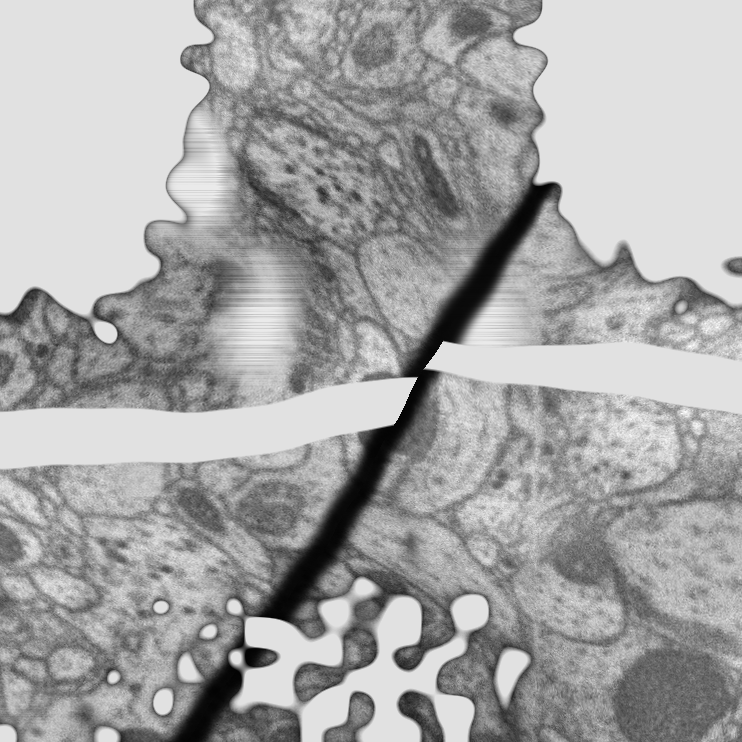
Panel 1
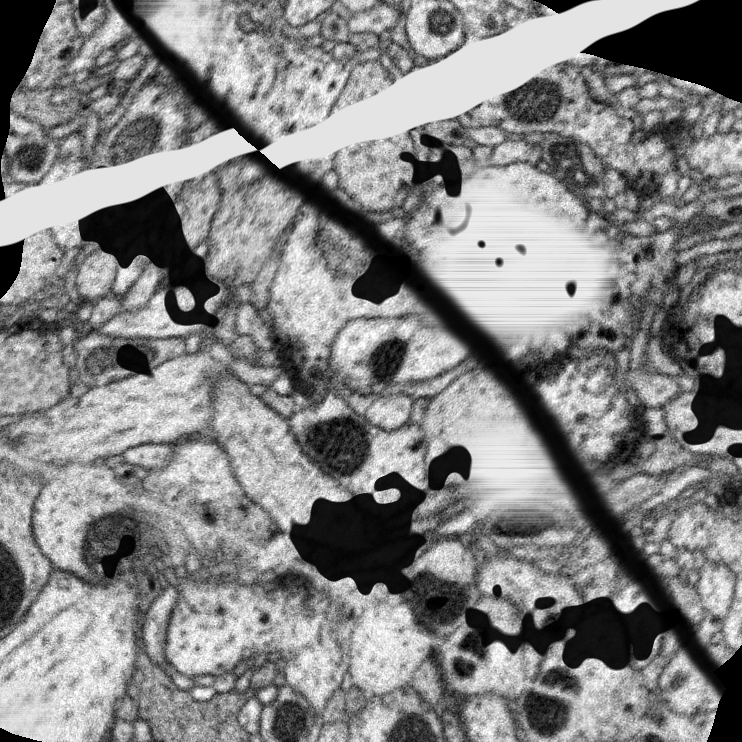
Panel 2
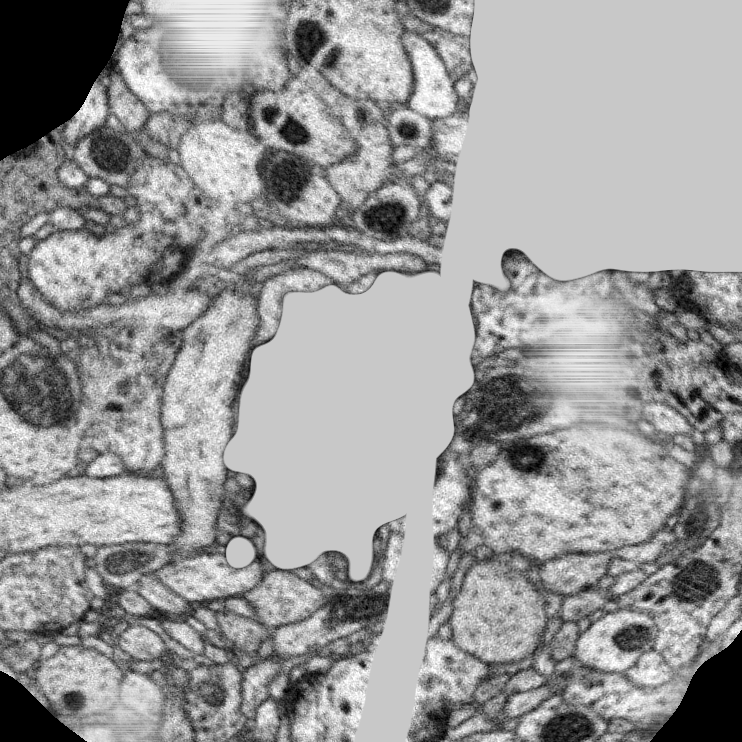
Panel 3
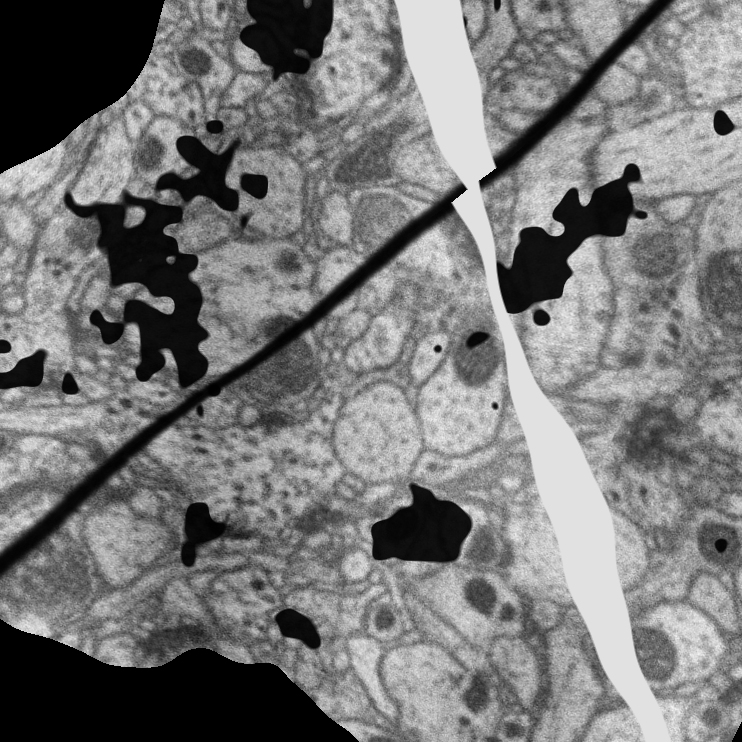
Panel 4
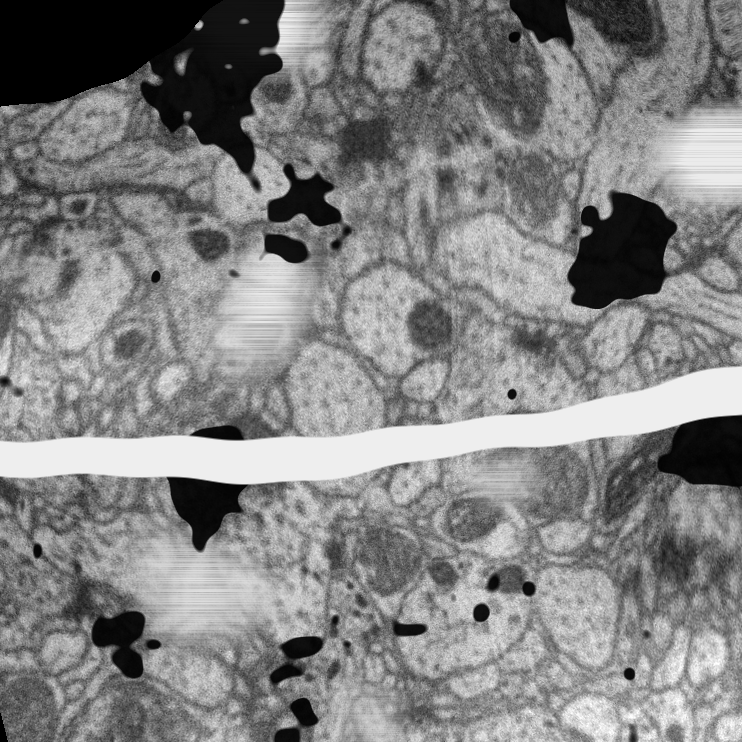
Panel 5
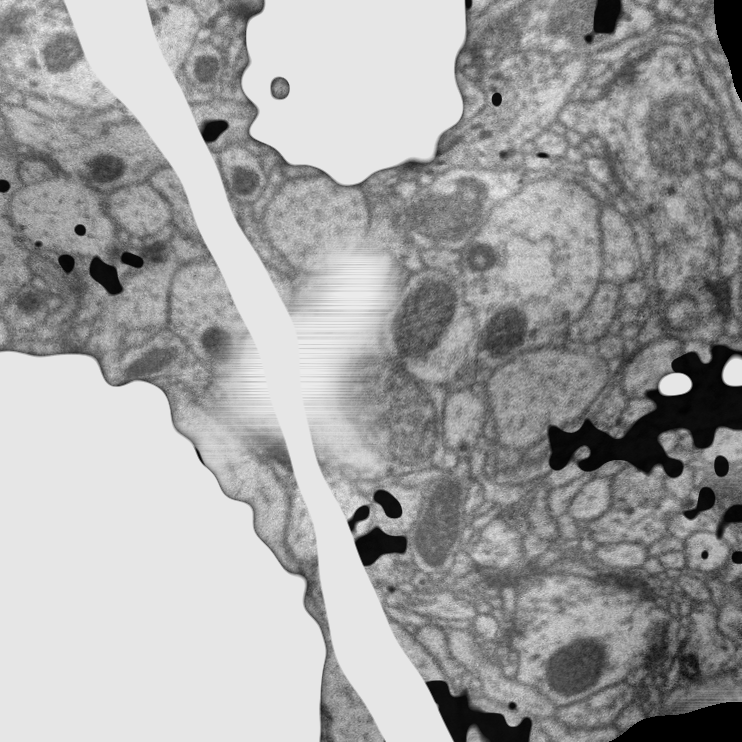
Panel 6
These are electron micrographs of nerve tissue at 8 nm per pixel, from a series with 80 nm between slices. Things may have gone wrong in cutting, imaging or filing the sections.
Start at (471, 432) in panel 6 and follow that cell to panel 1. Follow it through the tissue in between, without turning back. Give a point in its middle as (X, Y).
(215, 475)

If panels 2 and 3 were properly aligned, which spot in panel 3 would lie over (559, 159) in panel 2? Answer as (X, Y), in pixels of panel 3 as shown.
(693, 527)

